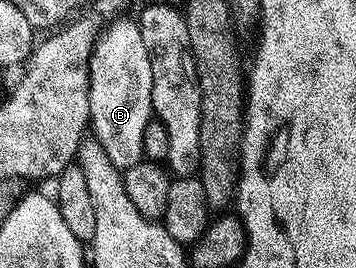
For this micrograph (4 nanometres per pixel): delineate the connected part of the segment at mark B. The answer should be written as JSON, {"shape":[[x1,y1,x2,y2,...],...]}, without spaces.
{"shape":[[116,17,103,28,92,44,92,55,88,59,88,121,91,134,102,145,106,157,121,169,144,159,142,137,152,114,152,74,150,73,150,53,146,41,142,41,140,24,135,18]]}

